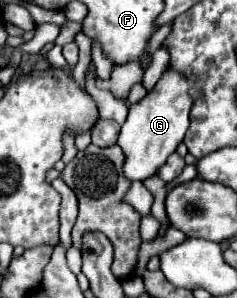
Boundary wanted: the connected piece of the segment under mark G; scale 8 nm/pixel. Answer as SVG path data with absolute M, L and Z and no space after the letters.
M167 71L163 73L163 77L157 81L155 89L149 95L145 95L139 103L129 107L129 117L121 125L119 147L123 149L125 155L123 173L131 183L145 181L157 175L167 157L183 141L185 131L189 127L189 111L193 107L193 99L195 99L193 85L181 73Z

